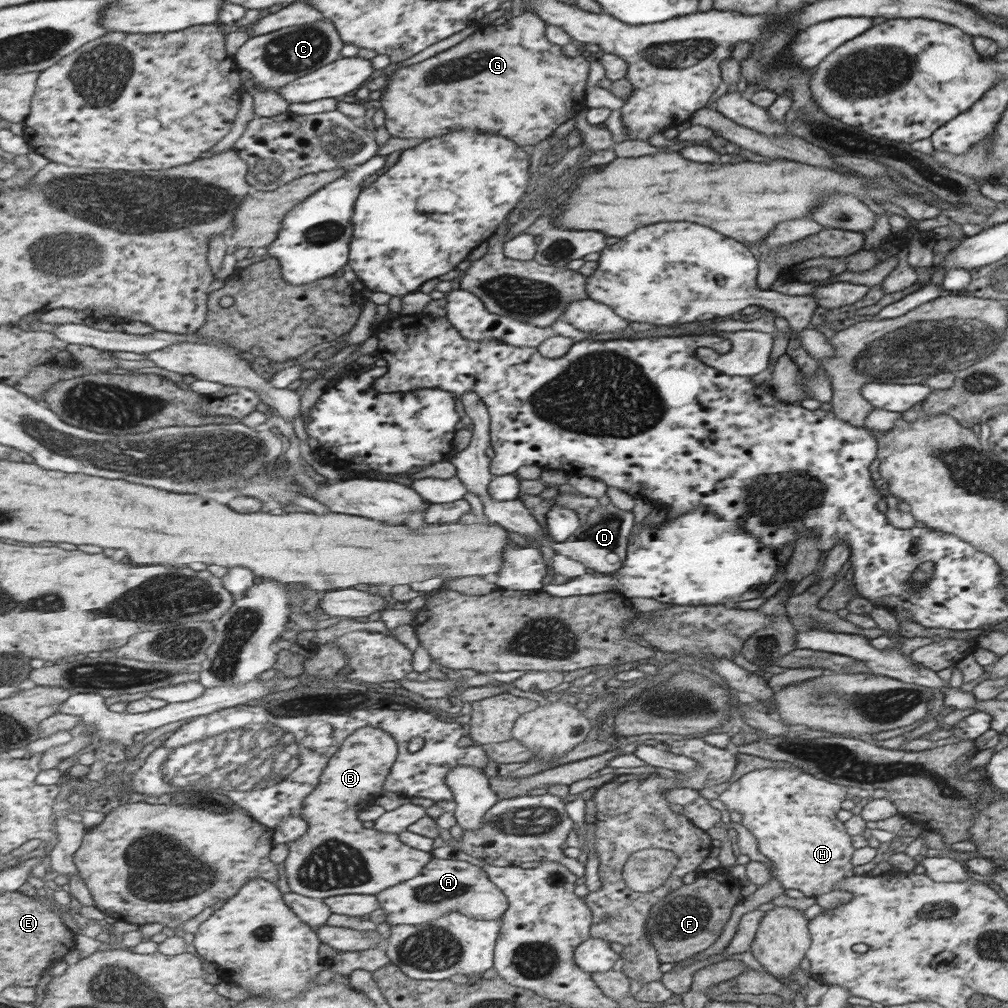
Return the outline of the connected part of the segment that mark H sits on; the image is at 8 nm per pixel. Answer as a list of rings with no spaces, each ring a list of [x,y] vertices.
[[[789,767],[786,769],[763,769],[755,770],[740,776],[738,779],[730,779],[729,787],[723,790],[717,797],[723,804],[724,808],[730,812],[739,812],[741,814],[740,824],[753,834],[758,851],[771,861],[771,868],[775,878],[780,882],[783,890],[793,888],[801,891],[805,897],[815,898],[820,894],[825,894],[834,889],[836,882],[845,877],[853,876],[853,847],[852,835],[847,832],[845,822],[841,822],[841,806],[845,806],[845,798],[849,798],[849,786],[841,786],[839,783],[832,783],[825,779],[815,778],[812,774],[807,774],[800,769]]]

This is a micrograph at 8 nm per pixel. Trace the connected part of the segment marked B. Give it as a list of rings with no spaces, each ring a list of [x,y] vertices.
[[[376,727],[361,728],[345,739],[335,753],[325,772],[321,775],[317,788],[306,798],[301,816],[309,823],[305,836],[288,843],[289,853],[283,862],[287,883],[291,891],[303,896],[325,899],[344,894],[376,894],[383,890],[411,880],[432,860],[429,851],[419,850],[401,841],[399,834],[365,828],[359,820],[358,812],[365,806],[374,804],[377,796],[384,790],[384,784],[397,762],[399,748],[397,740],[383,729]]]

